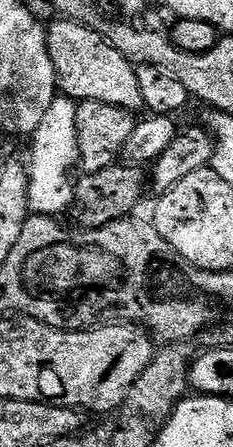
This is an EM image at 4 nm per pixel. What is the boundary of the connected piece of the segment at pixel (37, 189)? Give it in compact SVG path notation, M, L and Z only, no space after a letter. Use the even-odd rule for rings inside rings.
M65 95L55 96L52 107L40 119L40 127L32 134L34 146L30 149L30 213L39 217L57 218L65 214L74 201L74 182L78 163L76 139L77 104ZM75 169L75 173L74 173Z

